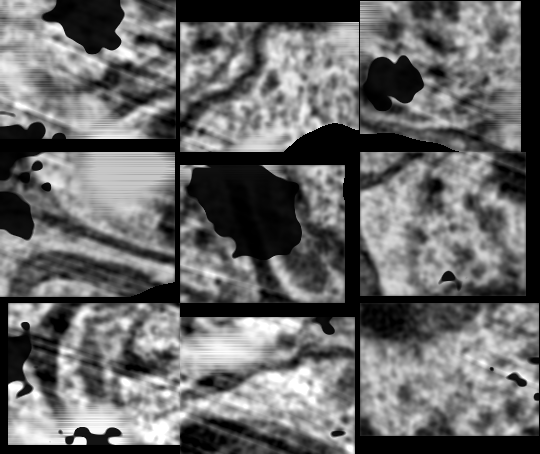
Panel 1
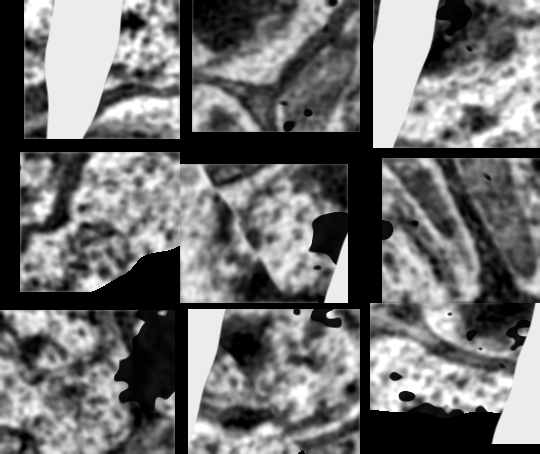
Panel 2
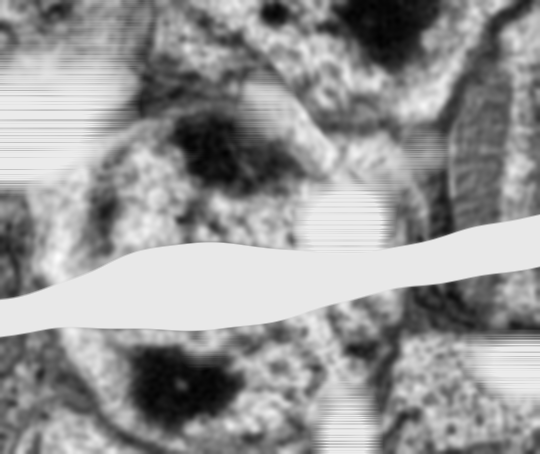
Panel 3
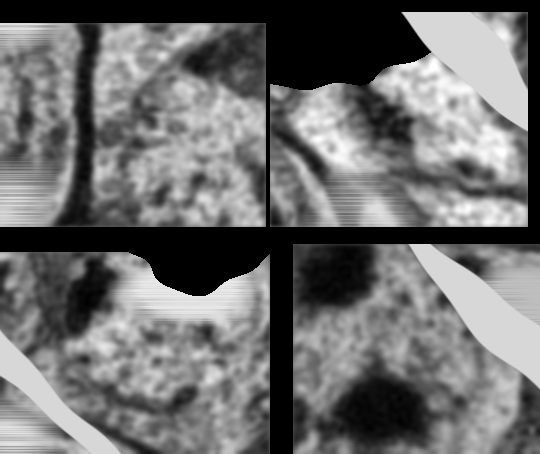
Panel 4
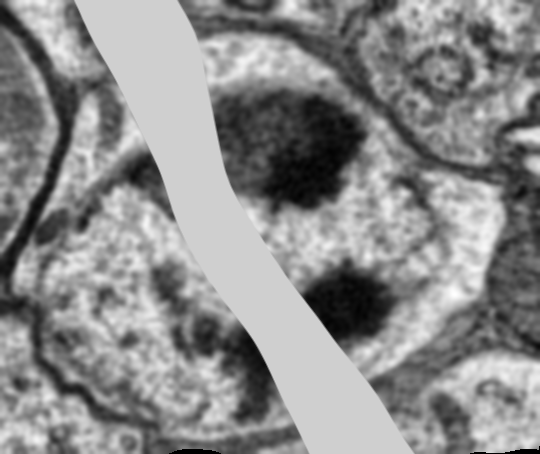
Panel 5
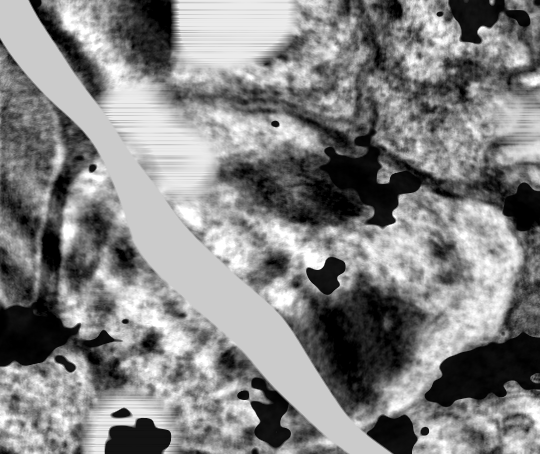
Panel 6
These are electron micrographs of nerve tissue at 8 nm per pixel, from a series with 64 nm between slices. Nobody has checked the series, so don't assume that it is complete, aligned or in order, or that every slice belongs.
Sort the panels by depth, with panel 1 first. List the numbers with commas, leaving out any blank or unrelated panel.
1, 4, 5, 6, 2, 3

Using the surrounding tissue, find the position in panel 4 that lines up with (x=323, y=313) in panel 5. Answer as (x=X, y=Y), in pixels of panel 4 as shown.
(x=362, y=417)

